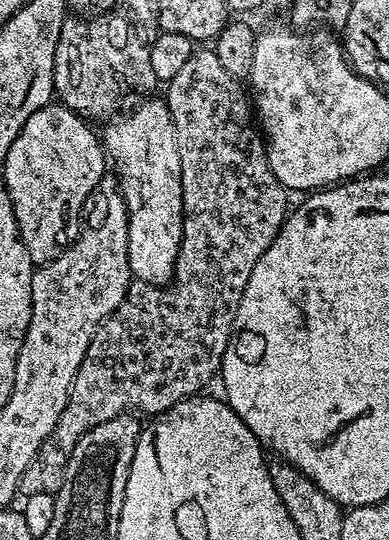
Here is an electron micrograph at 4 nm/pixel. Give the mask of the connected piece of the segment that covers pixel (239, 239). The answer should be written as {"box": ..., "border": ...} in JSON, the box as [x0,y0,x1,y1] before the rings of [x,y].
{"box":[20,48,289,495],"border":[[[211,48],[196,49],[195,53],[189,56],[188,62],[178,70],[177,76],[173,76],[173,80],[166,83],[165,90],[167,90],[167,94],[165,93],[165,101],[175,125],[175,135],[177,136],[179,155],[181,156],[181,196],[183,197],[183,235],[181,236],[181,248],[177,252],[175,276],[165,286],[154,286],[148,282],[138,280],[132,281],[130,288],[127,289],[126,300],[95,329],[93,340],[85,352],[85,360],[81,360],[81,368],[77,368],[77,376],[71,385],[67,403],[53,428],[53,432],[49,432],[49,436],[43,441],[41,448],[37,448],[37,456],[33,456],[33,460],[29,460],[29,468],[25,468],[25,472],[21,476],[20,495],[58,494],[61,484],[65,480],[69,456],[73,452],[73,448],[77,448],[77,440],[81,440],[81,436],[85,436],[85,432],[97,428],[97,424],[105,424],[105,420],[113,420],[118,414],[126,414],[128,412],[138,412],[140,415],[147,414],[146,416],[161,414],[173,404],[180,402],[182,398],[198,395],[202,391],[199,389],[202,386],[209,385],[214,378],[216,381],[217,375],[222,371],[225,348],[227,347],[227,341],[231,339],[235,313],[241,304],[241,296],[245,292],[245,284],[249,284],[249,276],[253,272],[257,260],[267,251],[271,241],[279,235],[279,230],[283,227],[284,222],[287,221],[289,213],[289,205],[287,206],[289,191],[286,186],[280,184],[277,176],[273,176],[273,172],[269,168],[267,148],[256,123],[253,121],[253,106],[249,101],[248,91],[244,87],[243,91],[239,86],[242,86],[240,79],[229,76],[229,72],[225,72],[225,67],[221,65],[221,60],[217,60],[215,51]]]}

